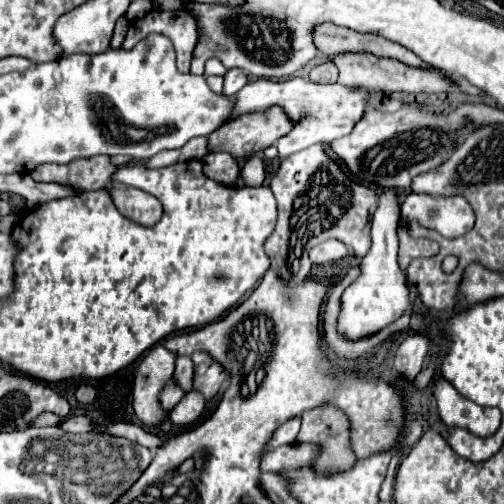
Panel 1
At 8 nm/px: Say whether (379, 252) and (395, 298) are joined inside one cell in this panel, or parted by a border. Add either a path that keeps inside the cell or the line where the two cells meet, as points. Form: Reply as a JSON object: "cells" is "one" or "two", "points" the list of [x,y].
{"cells":"one","points":[[385,272]]}

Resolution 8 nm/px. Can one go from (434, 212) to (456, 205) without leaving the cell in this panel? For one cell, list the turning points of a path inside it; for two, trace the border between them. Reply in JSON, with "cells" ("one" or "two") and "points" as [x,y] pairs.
{"cells":"one","points":[[445,212]]}

